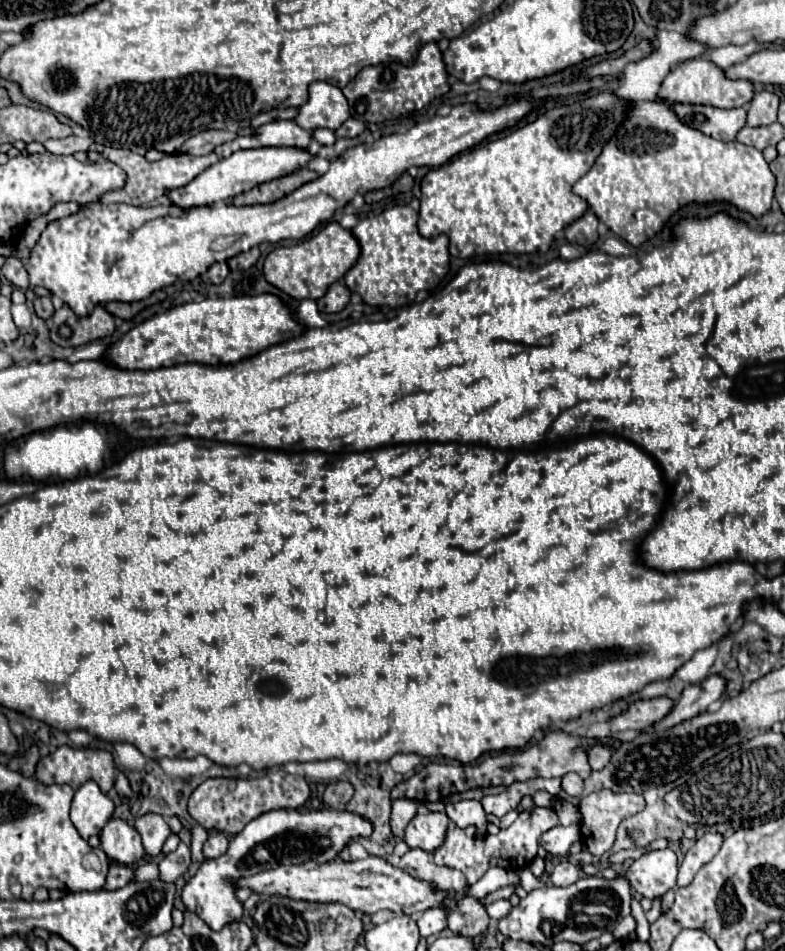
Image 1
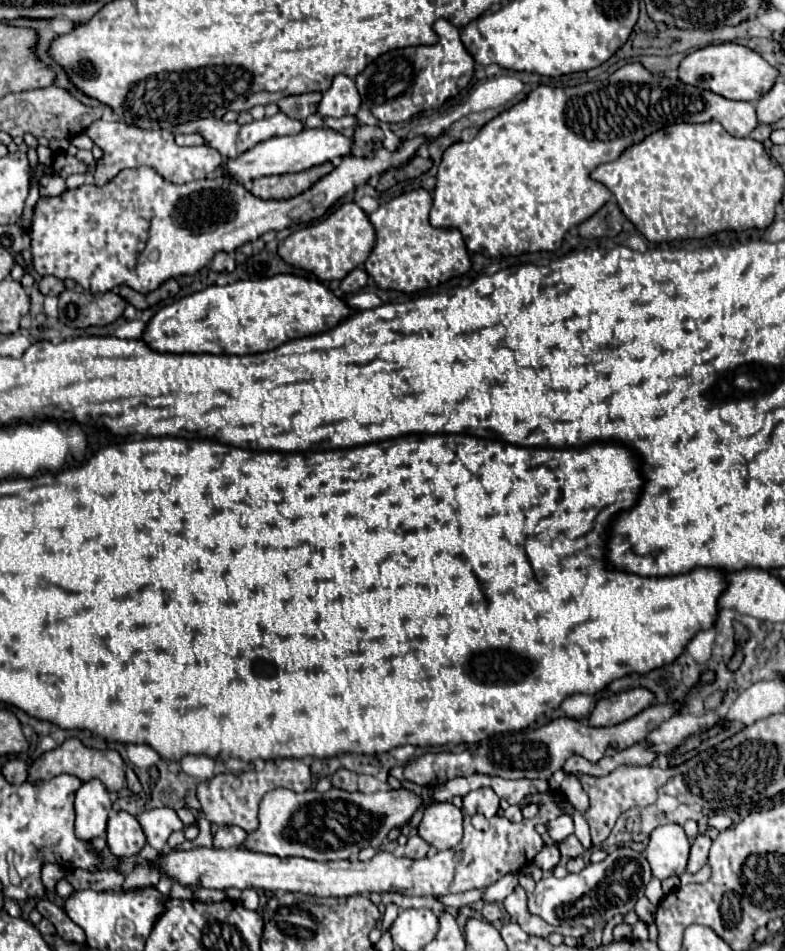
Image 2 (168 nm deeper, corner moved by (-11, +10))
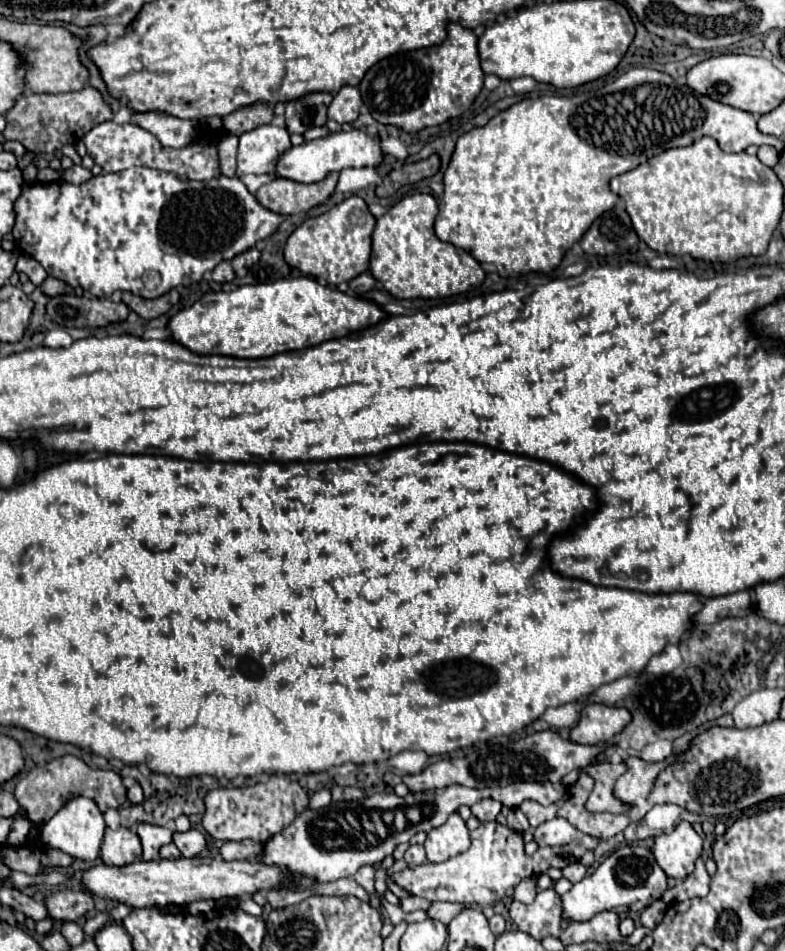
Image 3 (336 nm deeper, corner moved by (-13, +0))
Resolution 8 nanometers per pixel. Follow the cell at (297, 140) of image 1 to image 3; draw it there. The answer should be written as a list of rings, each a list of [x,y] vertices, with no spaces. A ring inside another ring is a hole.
[[[259,125],[247,133],[243,133],[239,137],[239,151],[237,151],[237,177],[243,175],[273,175],[275,173],[275,165],[277,159],[291,149],[291,141],[289,141],[289,133],[283,127],[275,127],[275,125]]]

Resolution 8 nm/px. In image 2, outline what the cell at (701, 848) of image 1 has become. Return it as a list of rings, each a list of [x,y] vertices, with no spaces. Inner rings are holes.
[[[697,835],[693,845],[691,845],[691,857],[689,857],[689,865],[687,871],[689,873],[697,873],[705,863],[707,863],[707,853],[711,847],[711,837],[709,835]]]

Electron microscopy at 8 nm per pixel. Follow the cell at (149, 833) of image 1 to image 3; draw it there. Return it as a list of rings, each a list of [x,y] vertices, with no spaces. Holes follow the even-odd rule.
[[[137,825],[137,835],[143,845],[143,861],[153,861],[159,857],[159,849],[171,843],[171,831],[159,825]]]

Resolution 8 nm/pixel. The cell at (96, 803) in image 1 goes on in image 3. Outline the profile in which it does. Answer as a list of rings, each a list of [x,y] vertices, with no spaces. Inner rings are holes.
[[[75,797],[67,801],[67,805],[63,805],[47,823],[41,825],[37,839],[41,849],[59,849],[81,861],[95,861],[99,857],[103,831],[105,831],[105,821],[97,805],[87,797]]]

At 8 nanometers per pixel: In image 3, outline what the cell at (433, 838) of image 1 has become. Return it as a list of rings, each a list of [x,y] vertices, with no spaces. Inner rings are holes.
[[[459,813],[449,815],[449,819],[427,833],[425,851],[429,863],[443,863],[451,857],[457,857],[459,853],[469,849],[469,829]]]

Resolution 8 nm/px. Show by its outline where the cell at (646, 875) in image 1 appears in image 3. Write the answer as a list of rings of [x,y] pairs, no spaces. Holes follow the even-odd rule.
[[[681,821],[671,833],[655,837],[653,847],[659,867],[673,879],[685,879],[691,869],[695,869],[695,861],[701,851],[703,839],[689,821]]]

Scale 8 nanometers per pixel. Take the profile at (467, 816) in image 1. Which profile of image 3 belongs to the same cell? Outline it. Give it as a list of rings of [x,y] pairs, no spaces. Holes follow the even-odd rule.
[[[483,799],[483,801],[475,803],[475,805],[471,807],[471,811],[473,811],[473,815],[475,815],[481,823],[485,823],[485,821],[493,821],[493,819],[499,815],[501,807],[503,807],[503,805],[501,805],[499,801],[495,801],[495,799]]]

